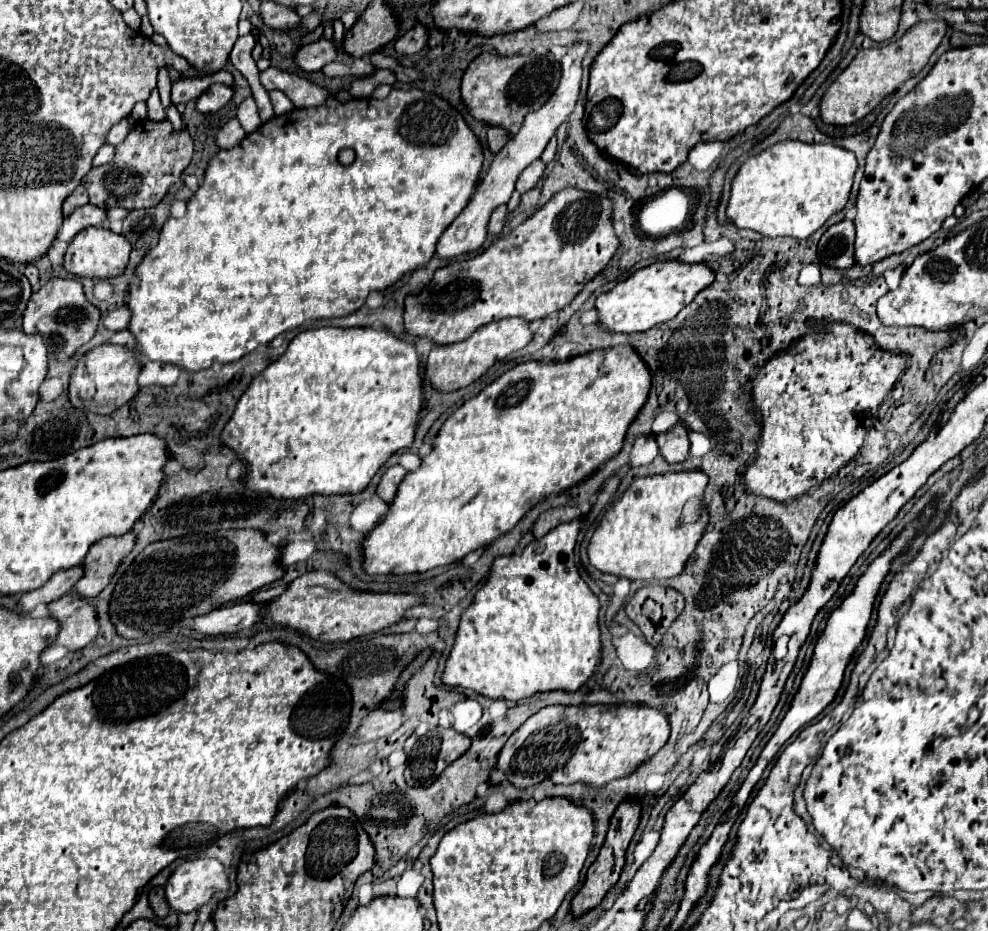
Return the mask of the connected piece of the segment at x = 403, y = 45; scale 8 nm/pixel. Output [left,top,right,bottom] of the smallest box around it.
[396,28,428,54]

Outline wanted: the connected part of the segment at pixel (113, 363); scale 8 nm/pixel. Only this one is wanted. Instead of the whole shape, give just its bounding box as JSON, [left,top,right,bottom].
[68,344,140,414]

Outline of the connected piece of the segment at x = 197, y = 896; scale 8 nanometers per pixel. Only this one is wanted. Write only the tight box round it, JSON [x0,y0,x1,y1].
[164,858,228,912]

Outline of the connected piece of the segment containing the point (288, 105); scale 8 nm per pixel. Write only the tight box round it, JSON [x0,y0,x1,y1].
[269,91,294,116]

